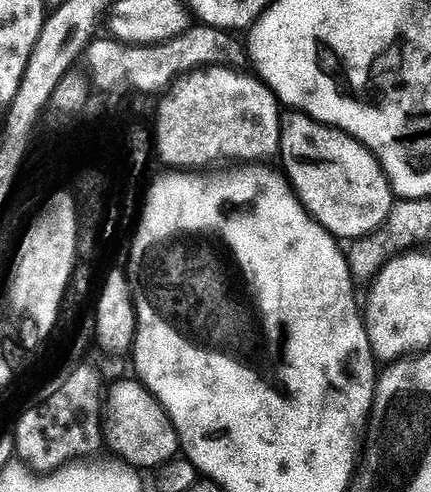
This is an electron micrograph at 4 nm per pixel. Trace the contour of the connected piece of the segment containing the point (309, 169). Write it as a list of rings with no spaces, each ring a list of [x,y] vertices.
[[[289,113],[284,116],[281,125],[281,149],[279,152],[280,166],[293,190],[297,192],[305,210],[326,227],[330,235],[338,240],[356,241],[378,231],[387,217],[393,211],[395,196],[393,186],[389,184],[389,178],[385,176],[381,163],[363,146],[357,139],[351,138],[346,131],[337,127],[328,127],[326,123],[320,123],[304,113]]]

